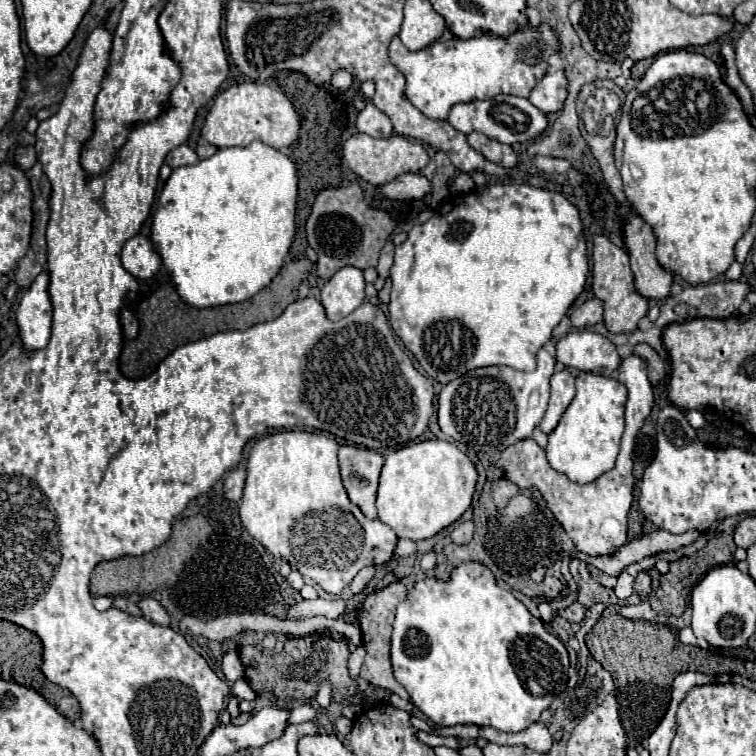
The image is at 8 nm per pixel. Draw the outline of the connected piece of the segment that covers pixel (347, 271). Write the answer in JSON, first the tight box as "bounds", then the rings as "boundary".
{"bounds":[321,266,365,320],"boundary":[[[345,266],[321,288],[321,304],[329,320],[349,316],[365,298],[365,278],[355,266]]]}

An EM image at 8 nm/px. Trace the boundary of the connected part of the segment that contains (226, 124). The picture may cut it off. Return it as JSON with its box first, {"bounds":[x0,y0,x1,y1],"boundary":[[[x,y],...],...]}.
{"bounds":[201,82,301,148],"boundary":[[[243,82],[217,94],[207,114],[201,136],[217,148],[247,146],[253,140],[261,140],[263,144],[269,144],[273,148],[285,148],[299,138],[299,126],[301,120],[281,88],[263,82]]]}

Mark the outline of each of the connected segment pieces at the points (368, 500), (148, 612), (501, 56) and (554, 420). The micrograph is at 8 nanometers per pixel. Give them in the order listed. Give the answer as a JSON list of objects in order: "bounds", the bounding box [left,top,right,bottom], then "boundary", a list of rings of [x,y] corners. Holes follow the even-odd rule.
[{"bounds":[339,446,385,520],"boundary":[[[363,446],[339,448],[339,468],[347,496],[351,504],[359,506],[361,512],[371,520],[377,520],[375,498],[383,462],[385,458],[379,452]]]},{"bounds":[137,598,171,626],"boundary":[[[143,598],[143,600],[139,600],[137,606],[141,608],[143,618],[147,618],[147,620],[151,620],[151,622],[155,622],[155,624],[171,626],[171,622],[169,622],[169,614],[163,610],[163,606],[161,606],[155,598]]]},{"bounds":[389,22,559,120],"boundary":[[[541,22],[539,26],[525,24],[505,38],[491,38],[491,34],[481,34],[469,40],[451,38],[435,42],[417,52],[407,50],[399,36],[395,36],[389,44],[389,60],[399,72],[403,72],[407,80],[407,98],[419,112],[435,120],[445,120],[449,108],[459,102],[491,100],[499,94],[527,98],[531,90],[537,86],[537,82],[545,76],[549,68],[549,56],[557,52],[559,38],[555,30],[545,22]],[[491,42],[497,56],[491,56]]]},{"bounds":[539,370,575,434],"boundary":[[[567,370],[553,374],[553,378],[551,378],[551,400],[549,400],[549,406],[547,406],[543,420],[539,424],[541,432],[551,434],[555,430],[563,412],[571,404],[573,396],[575,396],[575,378]]]}]

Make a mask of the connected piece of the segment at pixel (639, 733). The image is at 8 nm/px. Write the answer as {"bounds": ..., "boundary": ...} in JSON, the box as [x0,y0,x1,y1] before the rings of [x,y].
{"bounds":[585,608,755,746],"boundary":[[[607,608],[603,612],[593,630],[587,634],[585,642],[591,656],[601,662],[601,666],[609,670],[615,680],[619,716],[629,746],[643,744],[657,728],[657,724],[667,712],[671,700],[671,684],[677,674],[693,670],[703,674],[741,674],[747,678],[755,676],[749,674],[743,660],[735,662],[735,658],[715,656],[701,650],[699,646],[683,646],[673,628],[645,620],[629,620],[617,614],[613,608]]]}

